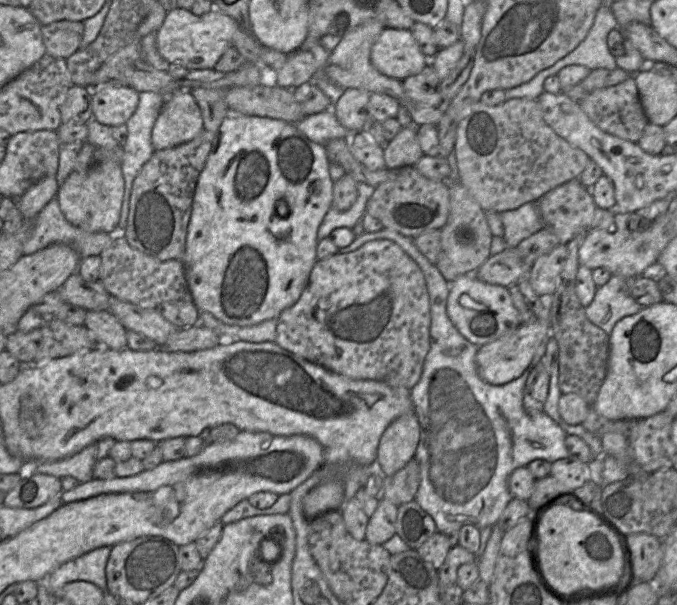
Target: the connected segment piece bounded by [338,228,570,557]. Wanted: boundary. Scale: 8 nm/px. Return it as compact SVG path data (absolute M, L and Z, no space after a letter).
M383 228L377 232L364 232L350 245L339 248L338 253L352 252L366 242L378 239L395 242L418 264L424 274L429 294L430 348L420 380L410 390L413 410L420 427L419 443L414 454L420 469L420 484L414 501L433 518L438 532L460 529L463 525L472 525L479 529L480 546L475 553L476 557L479 557L485 550L492 526L497 523L506 505L513 498L508 488L510 474L516 468L526 467L535 459L553 463L570 456L565 446L566 432L544 411L531 416L523 406L525 383L532 369L544 355L548 339L543 340L537 347L530 364L518 378L502 385L486 382L479 375L476 363L476 354L480 346L467 340L447 314L450 283L445 280L436 265L419 251L414 239Z

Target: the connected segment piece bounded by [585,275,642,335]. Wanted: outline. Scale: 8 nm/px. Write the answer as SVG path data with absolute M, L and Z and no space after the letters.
M611 275L602 286L597 287L592 302L585 307L587 318L608 335L623 317L639 312L642 306L626 291L627 278Z

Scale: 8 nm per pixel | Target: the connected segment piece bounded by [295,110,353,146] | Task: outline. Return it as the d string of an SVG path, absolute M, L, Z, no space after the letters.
M332 110L305 116L295 125L308 139L322 146L332 139L351 138L353 135L340 124Z

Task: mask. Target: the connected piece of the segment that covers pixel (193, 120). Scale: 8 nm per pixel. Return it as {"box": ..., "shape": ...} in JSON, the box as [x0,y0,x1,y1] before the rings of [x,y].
{"box":[153,90,203,150],"shape":[[[189,90],[173,91],[153,126],[155,150],[175,147],[194,139],[203,130],[200,108]]]}

